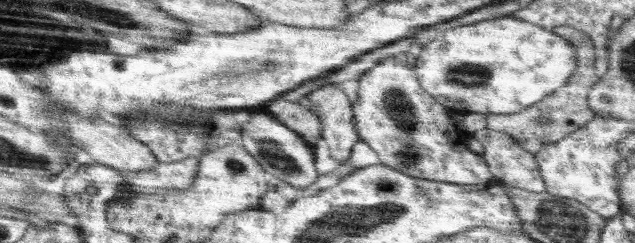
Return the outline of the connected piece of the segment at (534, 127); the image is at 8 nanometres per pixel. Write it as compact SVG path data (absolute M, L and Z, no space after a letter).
M560 25L553 28L553 31L557 35L563 36L575 47L575 55L577 63L573 73L571 73L571 79L567 81L557 90L555 93L551 93L547 99L541 99L537 103L522 109L517 113L510 114L489 114L486 116L487 129L493 129L493 131L501 131L510 135L518 144L531 154L537 153L537 149L540 149L542 145L546 146L551 142L559 141L571 135L574 131L577 131L589 123L594 118L594 112L587 105L587 98L590 93L590 89L600 79L596 74L593 63L595 63L595 53L593 53L592 41L588 35L585 35L582 31L577 31L574 27L568 25Z

